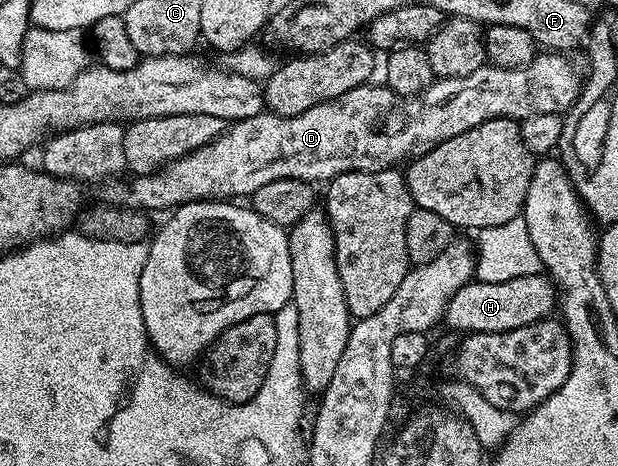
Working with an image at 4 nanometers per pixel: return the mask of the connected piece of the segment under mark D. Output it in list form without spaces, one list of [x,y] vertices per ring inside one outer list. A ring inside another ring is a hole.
[[[548,51],[546,54],[536,55],[525,66],[520,68],[501,68],[498,66],[484,66],[473,70],[473,74],[465,74],[464,76],[444,76],[436,79],[434,84],[430,84],[424,88],[422,93],[417,96],[402,96],[397,94],[393,89],[380,86],[374,88],[374,83],[368,82],[357,86],[353,90],[349,90],[345,94],[341,94],[337,98],[333,98],[329,102],[321,102],[317,106],[313,106],[309,110],[305,110],[296,116],[279,116],[270,110],[259,112],[253,118],[245,118],[244,120],[234,121],[223,133],[213,142],[209,142],[205,146],[201,146],[197,150],[193,150],[189,154],[185,154],[176,160],[170,160],[169,163],[163,165],[158,172],[149,172],[146,175],[136,175],[132,184],[115,184],[119,182],[111,182],[106,185],[107,192],[112,196],[112,201],[118,202],[120,205],[129,208],[141,208],[144,210],[152,210],[151,208],[168,208],[174,210],[180,205],[187,204],[191,201],[222,201],[224,198],[239,198],[235,196],[243,196],[249,198],[257,190],[261,190],[261,186],[265,186],[268,182],[277,182],[281,178],[289,178],[290,180],[305,180],[308,182],[329,182],[337,174],[345,174],[346,172],[356,172],[357,170],[381,170],[382,168],[394,168],[402,165],[404,162],[410,161],[412,158],[424,156],[429,150],[433,150],[441,142],[449,142],[449,138],[457,138],[457,134],[465,134],[465,130],[473,130],[473,126],[481,126],[481,122],[489,122],[493,118],[505,118],[506,120],[522,121],[525,118],[533,118],[535,114],[563,114],[571,109],[576,100],[579,99],[581,93],[581,76],[575,73],[575,68],[570,64],[566,55]]]

